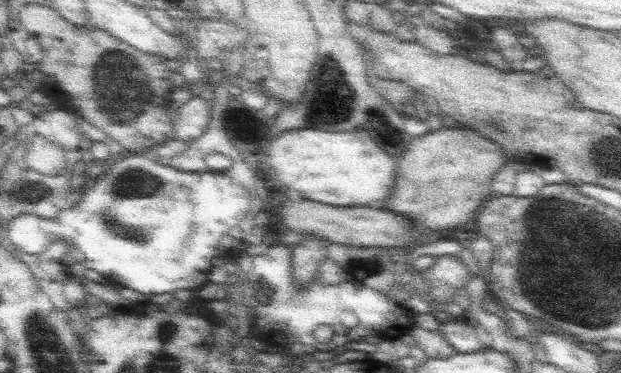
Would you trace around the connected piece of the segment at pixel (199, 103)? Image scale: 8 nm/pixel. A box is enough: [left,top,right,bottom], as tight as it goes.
[174,94,212,144]

